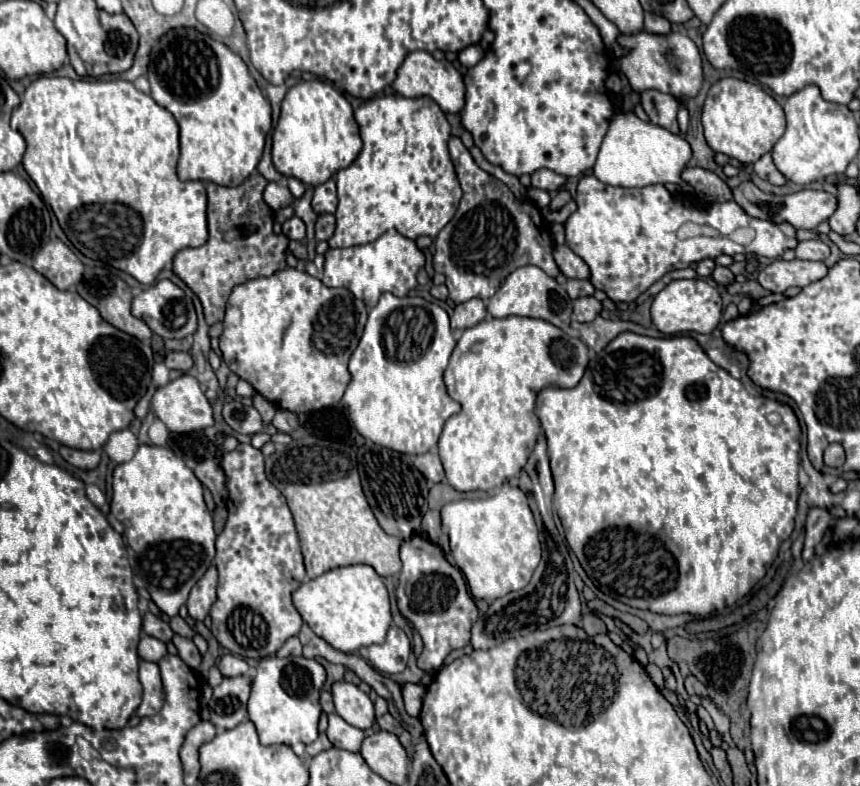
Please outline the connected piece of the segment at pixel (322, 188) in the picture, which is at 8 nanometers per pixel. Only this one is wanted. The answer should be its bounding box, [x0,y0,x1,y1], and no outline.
[311,178,337,214]

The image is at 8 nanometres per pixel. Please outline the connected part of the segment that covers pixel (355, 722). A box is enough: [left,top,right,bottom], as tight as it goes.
[333,682,375,730]

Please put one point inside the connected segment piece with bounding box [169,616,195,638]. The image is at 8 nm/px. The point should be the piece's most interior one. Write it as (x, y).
(178, 625)

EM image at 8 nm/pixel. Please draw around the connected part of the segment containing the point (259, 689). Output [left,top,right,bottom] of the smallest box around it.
[247,656,327,744]

